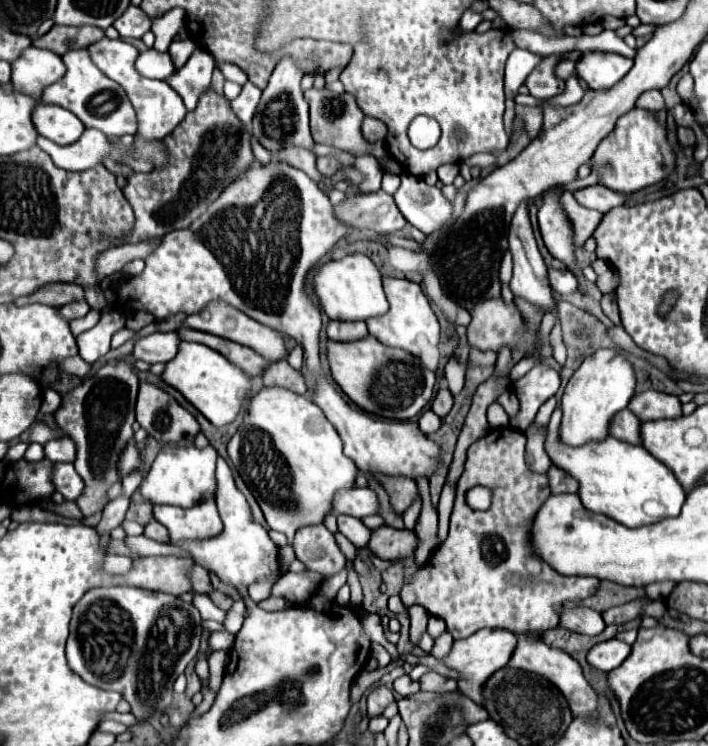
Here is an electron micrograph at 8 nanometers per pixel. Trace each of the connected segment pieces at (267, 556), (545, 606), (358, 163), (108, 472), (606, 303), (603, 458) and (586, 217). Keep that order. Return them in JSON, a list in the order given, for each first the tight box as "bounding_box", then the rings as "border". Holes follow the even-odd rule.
[{"bounding_box":[169,457,281,587],"border":[[[219,457],[216,464],[216,481],[215,502],[219,515],[223,519],[223,531],[217,537],[209,537],[209,539],[201,539],[201,541],[169,541],[169,545],[183,549],[197,565],[215,573],[227,585],[233,585],[233,587],[247,585],[249,587],[251,583],[265,581],[265,579],[275,585],[277,579],[281,577],[279,557],[277,557],[279,549],[269,539],[267,531],[257,521],[253,521],[251,507],[245,501],[245,495],[235,487],[231,469],[223,457]]]},{"bounding_box":[401,427,599,639],"border":[[[513,427],[491,429],[485,437],[475,441],[467,451],[467,463],[461,479],[457,481],[457,495],[449,523],[449,537],[437,547],[433,557],[417,573],[413,585],[403,585],[401,601],[405,607],[421,605],[429,615],[435,615],[447,623],[447,631],[453,639],[465,639],[483,627],[509,629],[513,633],[545,633],[559,625],[559,607],[565,603],[581,603],[583,599],[599,591],[597,577],[569,577],[557,573],[549,563],[545,563],[531,545],[531,525],[543,505],[551,495],[549,477],[545,473],[535,473],[525,465],[525,435]],[[485,485],[495,491],[491,509],[473,511],[465,503],[465,487]]]},{"bounding_box":[355,156,383,191],"border":[[[373,156],[358,157],[355,160],[355,169],[363,173],[363,181],[359,183],[359,189],[365,191],[373,191],[373,189],[381,189],[381,177],[383,177],[383,169]]]},{"bounding_box":[55,355,139,517],"border":[[[127,355],[123,359],[109,361],[99,371],[87,375],[83,383],[79,383],[73,391],[61,397],[61,405],[55,411],[57,423],[67,431],[67,435],[77,445],[77,455],[73,465],[81,475],[81,479],[85,481],[85,493],[77,499],[77,505],[85,517],[93,515],[97,509],[103,509],[105,503],[101,501],[107,501],[105,493],[107,487],[119,481],[117,457],[133,435],[131,425],[135,421],[135,399],[139,387],[139,379],[131,367],[133,361],[135,361],[133,355]]]},{"bounding_box":[601,293,621,325],"border":[[[609,293],[601,299],[601,307],[603,307],[603,313],[615,323],[615,325],[621,325],[621,319],[619,319],[619,309],[617,309],[617,301],[615,301],[615,293]]]},{"bounding_box":[549,407,685,527],"border":[[[557,407],[549,421],[549,457],[561,469],[567,469],[579,481],[579,497],[585,509],[603,513],[625,527],[643,527],[667,517],[679,515],[685,503],[685,491],[669,467],[647,453],[641,445],[629,445],[607,437],[597,445],[565,447],[557,441],[561,409]]]},{"bounding_box":[563,191,603,248],"border":[[[571,191],[563,193],[563,208],[573,223],[573,232],[575,233],[573,240],[575,247],[579,248],[592,236],[603,215],[598,211],[579,205]]]}]

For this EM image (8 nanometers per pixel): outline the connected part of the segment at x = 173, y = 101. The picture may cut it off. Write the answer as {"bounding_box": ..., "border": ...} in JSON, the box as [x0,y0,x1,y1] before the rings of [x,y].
{"bounding_box":[89,37,187,141],"border":[[[105,37],[97,45],[91,45],[89,51],[91,51],[93,63],[107,77],[111,77],[113,81],[117,81],[125,89],[129,101],[133,103],[133,109],[137,113],[137,125],[139,125],[137,127],[137,137],[141,137],[145,141],[161,141],[165,135],[169,135],[181,123],[181,119],[187,113],[181,97],[177,95],[177,91],[169,83],[155,81],[155,79],[147,79],[147,77],[143,77],[135,69],[135,61],[139,57],[139,51],[131,43],[127,43],[123,39],[111,41],[111,39]]]}

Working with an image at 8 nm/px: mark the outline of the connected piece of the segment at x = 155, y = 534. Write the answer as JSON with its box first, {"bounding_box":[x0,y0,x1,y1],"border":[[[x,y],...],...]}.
{"bounding_box":[145,519,169,543],"border":[[[155,519],[145,525],[145,535],[151,537],[151,539],[155,539],[155,541],[161,541],[161,543],[167,543],[167,539],[169,539],[167,529],[159,521],[155,521]]]}

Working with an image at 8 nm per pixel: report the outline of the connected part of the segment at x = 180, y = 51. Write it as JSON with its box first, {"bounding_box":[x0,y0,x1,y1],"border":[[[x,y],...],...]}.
{"bounding_box":[169,41,197,67],"border":[[[173,41],[169,47],[169,55],[173,57],[173,63],[179,67],[183,67],[187,63],[187,59],[191,57],[191,53],[197,49],[197,45],[193,41]]]}

